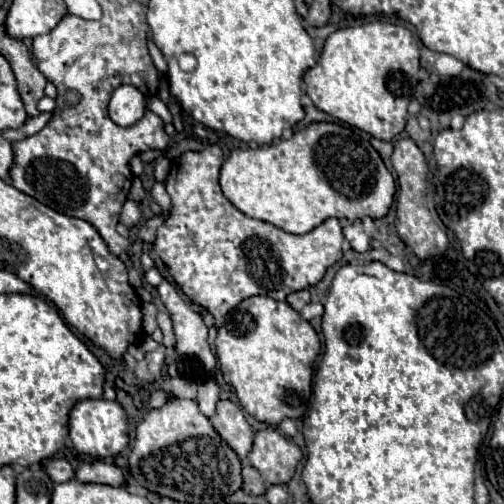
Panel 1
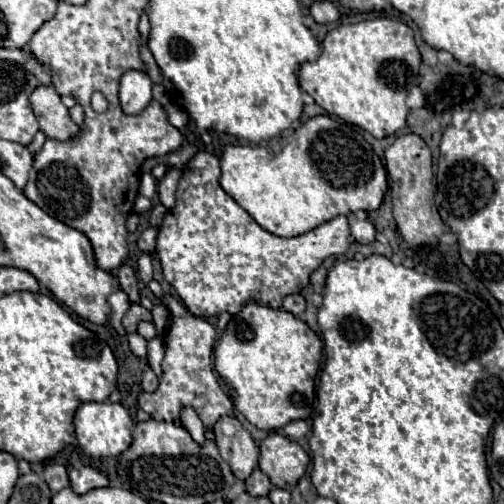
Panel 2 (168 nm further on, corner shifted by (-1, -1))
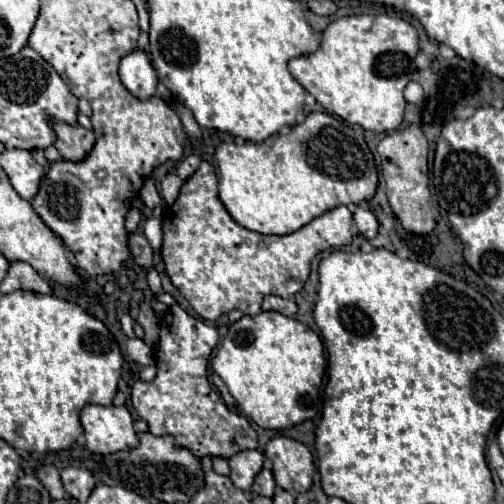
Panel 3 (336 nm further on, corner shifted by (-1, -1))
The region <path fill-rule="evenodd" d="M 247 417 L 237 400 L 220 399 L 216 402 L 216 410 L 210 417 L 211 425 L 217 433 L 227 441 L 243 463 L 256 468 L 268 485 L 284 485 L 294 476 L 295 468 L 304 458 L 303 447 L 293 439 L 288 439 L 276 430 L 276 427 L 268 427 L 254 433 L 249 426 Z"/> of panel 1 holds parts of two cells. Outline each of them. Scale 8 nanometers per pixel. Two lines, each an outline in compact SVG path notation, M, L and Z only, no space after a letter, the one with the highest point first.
M233 398L217 400L216 410L210 417L211 425L243 463L247 462L254 441L254 430L247 421L240 403Z
M268 427L254 433L253 447L247 455L247 464L256 468L268 485L284 485L294 476L295 468L304 458L303 447L293 439L288 439L276 430Z

